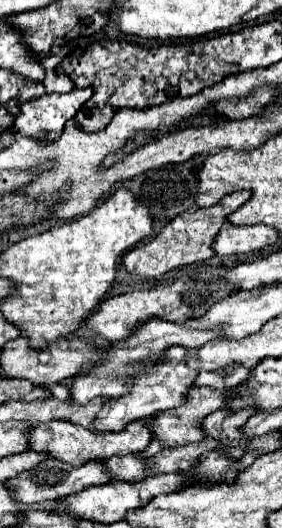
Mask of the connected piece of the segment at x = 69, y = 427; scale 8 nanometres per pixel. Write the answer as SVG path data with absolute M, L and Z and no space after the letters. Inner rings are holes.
M54 420L54 422L38 424L36 428L32 426L28 430L30 448L34 448L36 452L50 452L52 458L70 462L72 466L82 466L84 462L98 460L98 458L106 460L106 458L124 456L124 454L130 454L130 452L132 454L144 452L152 438L154 438L154 430L150 430L150 426L146 426L146 420L134 420L134 422L130 422L130 426L126 426L118 434L114 434L114 432L94 432L94 430L82 428L80 424L74 424L74 422L68 422L68 420Z

